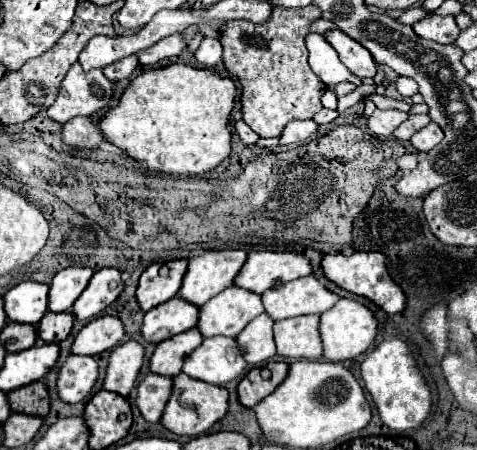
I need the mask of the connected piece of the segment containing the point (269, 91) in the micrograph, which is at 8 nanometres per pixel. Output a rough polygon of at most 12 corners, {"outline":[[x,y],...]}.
{"outline":[[272,6],[266,24],[230,20],[224,66],[260,138],[322,110],[326,84],[304,44],[320,18]]}

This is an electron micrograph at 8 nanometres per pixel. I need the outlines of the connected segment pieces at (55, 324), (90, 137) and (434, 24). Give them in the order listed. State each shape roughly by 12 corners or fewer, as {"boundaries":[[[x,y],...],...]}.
{"boundaries":[[[48,312],[36,326],[44,342],[62,342],[72,332],[72,312]],[[90,118],[62,124],[62,142],[74,148],[96,148],[100,130]],[[436,12],[412,24],[420,38],[450,44],[460,34],[454,16]]]}

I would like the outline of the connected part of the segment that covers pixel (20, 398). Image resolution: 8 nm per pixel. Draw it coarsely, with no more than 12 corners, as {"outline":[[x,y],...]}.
{"outline":[[44,382],[10,390],[10,408],[28,416],[50,410]]}

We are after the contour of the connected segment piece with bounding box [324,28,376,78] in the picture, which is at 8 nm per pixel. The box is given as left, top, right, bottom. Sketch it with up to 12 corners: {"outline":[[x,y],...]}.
{"outline":[[328,30],[328,44],[358,78],[374,78],[376,64],[362,44]]}

